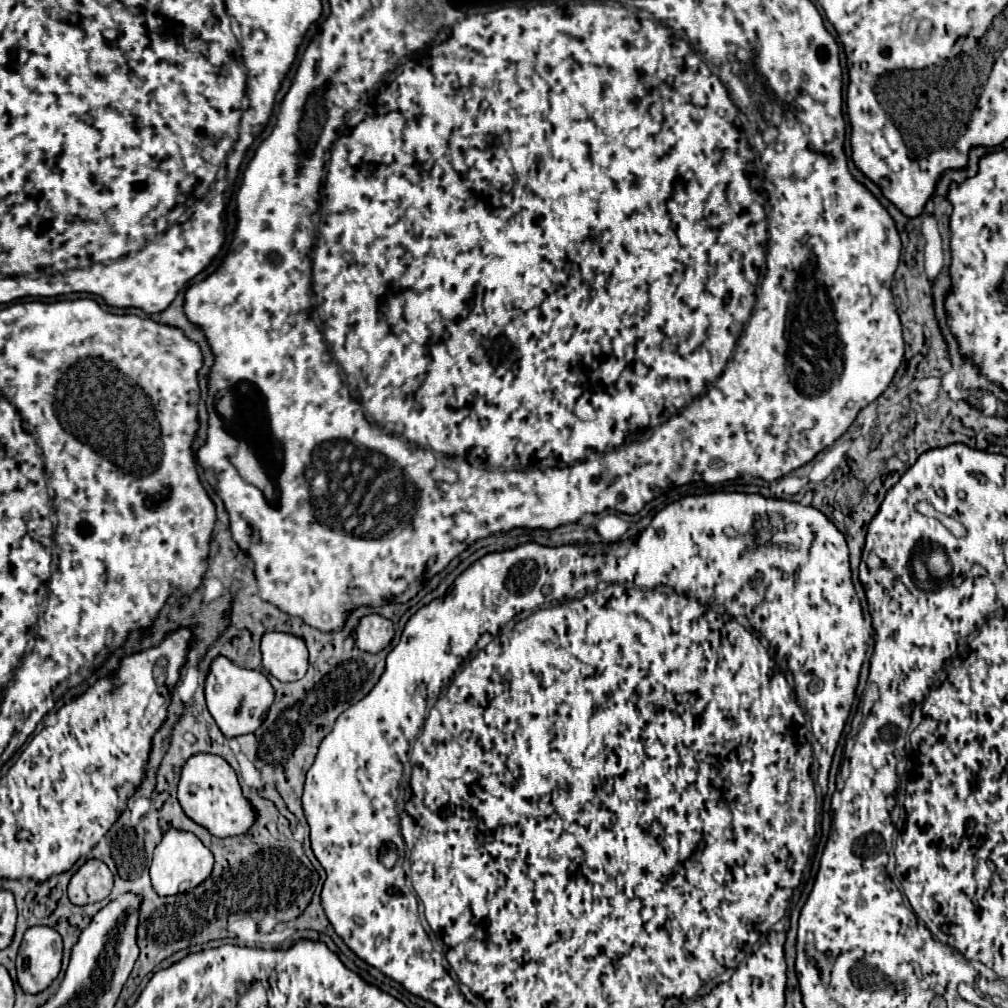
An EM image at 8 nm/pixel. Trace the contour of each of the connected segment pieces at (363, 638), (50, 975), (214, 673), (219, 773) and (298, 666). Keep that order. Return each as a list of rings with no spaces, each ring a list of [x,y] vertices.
[[[378,614],[364,616],[356,628],[356,646],[366,652],[384,650],[394,638],[394,624]]]
[[[28,928],[16,958],[18,984],[26,994],[46,990],[62,968],[62,938],[54,928]]]
[[[220,656],[212,662],[210,674],[206,678],[206,702],[222,734],[234,738],[234,736],[256,732],[260,728],[274,702],[274,688],[262,672],[240,668],[232,664],[228,658]]]
[[[196,754],[182,768],[180,784],[178,784],[178,800],[184,812],[204,826],[214,836],[238,836],[246,834],[258,818],[256,808],[242,794],[238,776],[234,768],[220,756],[214,754]]]
[[[282,632],[262,636],[262,664],[280,682],[300,680],[308,670],[308,648],[302,638]]]

